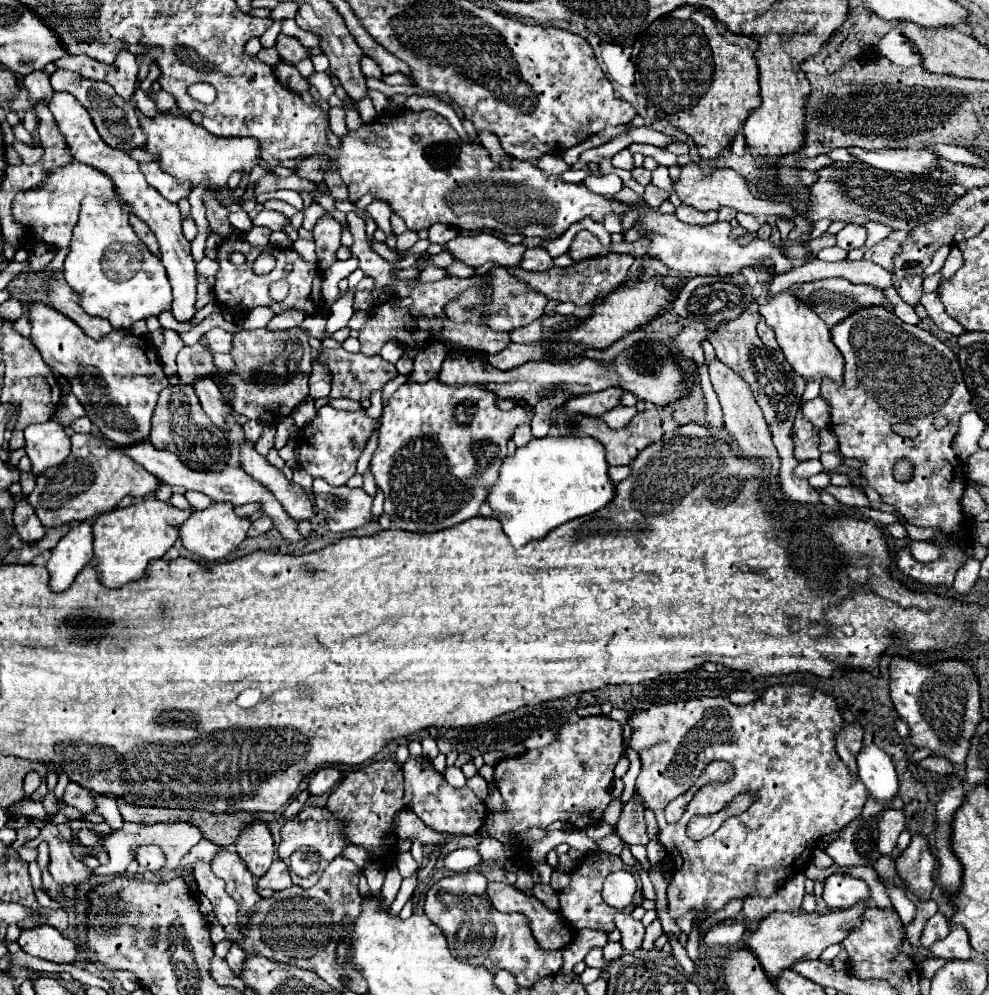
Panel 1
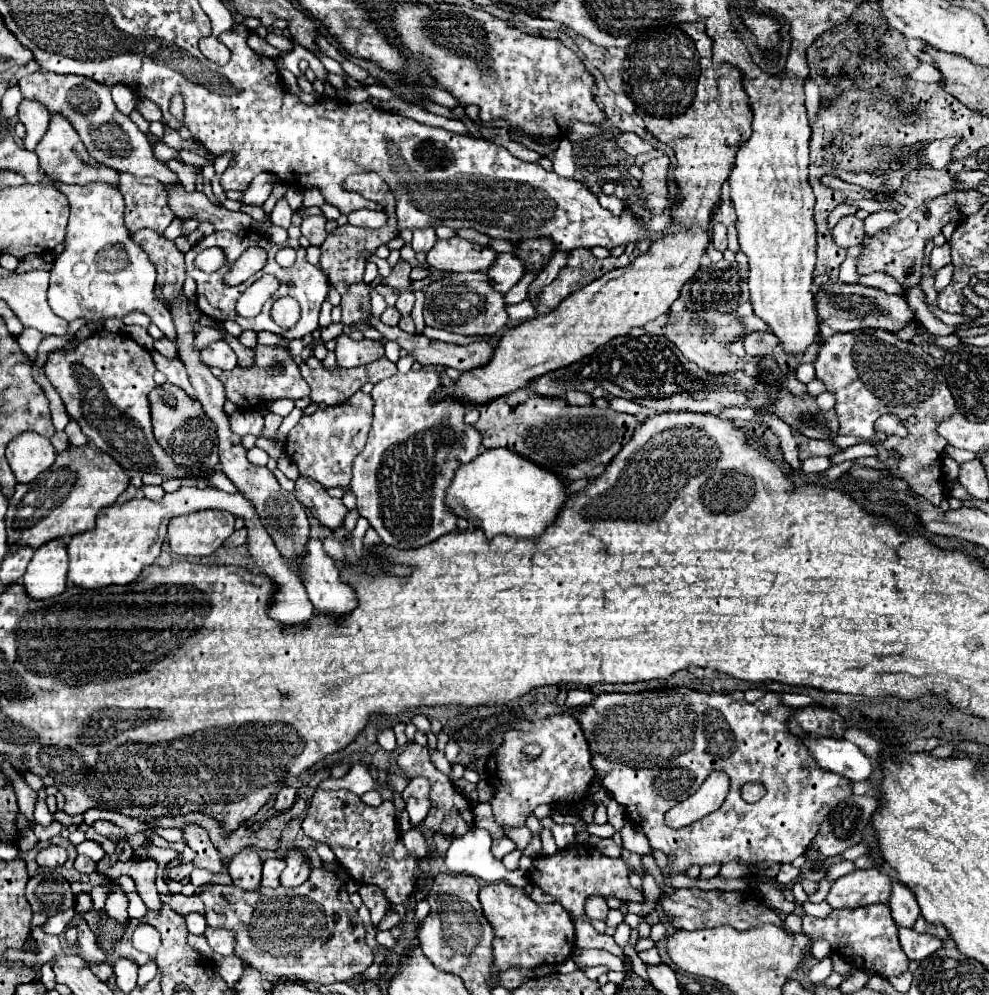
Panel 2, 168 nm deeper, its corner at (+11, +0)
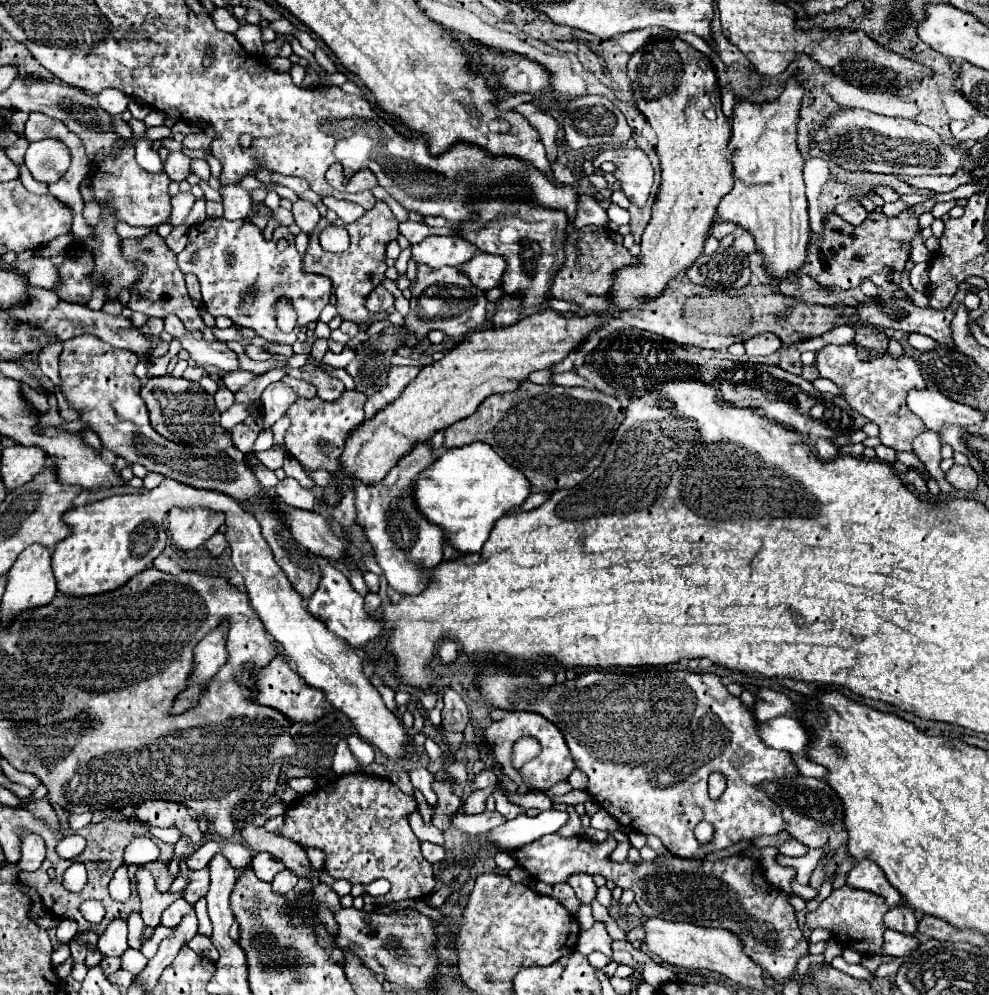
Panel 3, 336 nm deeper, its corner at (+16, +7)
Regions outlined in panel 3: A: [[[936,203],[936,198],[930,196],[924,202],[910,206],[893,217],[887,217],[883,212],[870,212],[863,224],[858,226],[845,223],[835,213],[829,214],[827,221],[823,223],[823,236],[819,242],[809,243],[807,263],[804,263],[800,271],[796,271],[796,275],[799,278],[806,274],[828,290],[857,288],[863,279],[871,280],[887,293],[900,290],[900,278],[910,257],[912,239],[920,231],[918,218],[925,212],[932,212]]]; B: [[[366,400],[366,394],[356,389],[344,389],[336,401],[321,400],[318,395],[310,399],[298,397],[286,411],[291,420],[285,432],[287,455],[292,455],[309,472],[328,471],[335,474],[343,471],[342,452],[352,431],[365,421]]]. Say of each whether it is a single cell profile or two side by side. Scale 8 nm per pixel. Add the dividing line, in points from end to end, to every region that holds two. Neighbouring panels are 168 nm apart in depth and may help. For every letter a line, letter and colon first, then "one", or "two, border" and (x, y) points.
A: one
B: one

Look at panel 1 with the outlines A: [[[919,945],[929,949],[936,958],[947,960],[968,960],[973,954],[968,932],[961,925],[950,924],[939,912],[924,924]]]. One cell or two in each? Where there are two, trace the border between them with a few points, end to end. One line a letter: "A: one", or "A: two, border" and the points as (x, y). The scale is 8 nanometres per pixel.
A: two, border (950, 924), (949, 932), (946, 936), (928, 948)

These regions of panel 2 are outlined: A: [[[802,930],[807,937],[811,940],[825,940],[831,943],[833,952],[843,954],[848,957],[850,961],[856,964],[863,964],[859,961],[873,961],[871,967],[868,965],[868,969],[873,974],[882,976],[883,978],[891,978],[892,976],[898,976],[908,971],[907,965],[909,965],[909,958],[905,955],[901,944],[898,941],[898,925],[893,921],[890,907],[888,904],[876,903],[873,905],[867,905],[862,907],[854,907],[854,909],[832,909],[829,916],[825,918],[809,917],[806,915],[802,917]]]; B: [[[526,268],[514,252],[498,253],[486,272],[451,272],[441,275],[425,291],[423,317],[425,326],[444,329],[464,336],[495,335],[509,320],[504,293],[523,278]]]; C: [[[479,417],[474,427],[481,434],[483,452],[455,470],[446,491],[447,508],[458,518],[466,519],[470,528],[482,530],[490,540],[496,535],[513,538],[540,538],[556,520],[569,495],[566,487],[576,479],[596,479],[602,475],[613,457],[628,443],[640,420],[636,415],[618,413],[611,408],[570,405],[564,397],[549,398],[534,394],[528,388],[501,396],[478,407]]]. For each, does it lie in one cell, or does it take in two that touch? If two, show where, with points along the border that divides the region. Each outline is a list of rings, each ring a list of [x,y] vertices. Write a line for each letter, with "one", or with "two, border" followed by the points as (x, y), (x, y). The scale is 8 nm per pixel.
A: one
B: two, border (486, 272), (488, 281), (503, 294)
C: two, border (484, 450), (491, 447), (508, 448), (557, 474), (568, 483)

